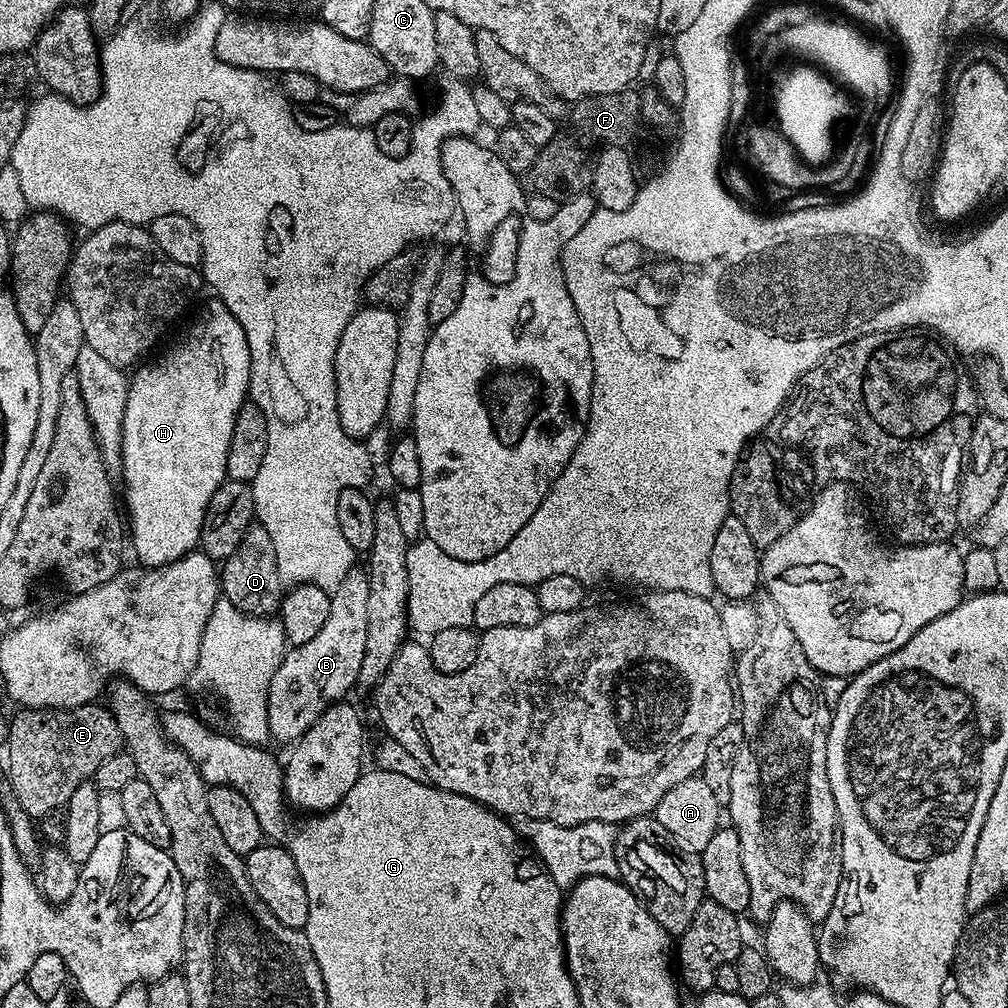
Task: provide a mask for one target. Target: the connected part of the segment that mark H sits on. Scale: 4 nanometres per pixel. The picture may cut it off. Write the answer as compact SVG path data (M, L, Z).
M213 302L208 308L208 313L192 328L185 344L172 348L161 360L153 364L144 362L131 373L128 382L128 397L126 398L126 414L122 422L122 473L124 472L124 500L128 503L126 520L130 525L130 548L136 551L136 556L141 565L146 568L155 568L161 564L170 564L181 560L200 543L200 531L206 514L206 506L210 506L210 498L214 498L214 490L224 483L228 471L226 470L226 454L230 450L230 434L234 434L234 418L238 410L249 399L248 383L250 382L250 346L246 338L246 330L228 312L228 307L219 302Z

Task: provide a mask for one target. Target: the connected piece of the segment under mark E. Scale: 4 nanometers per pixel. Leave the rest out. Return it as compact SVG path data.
M93 702L83 704L77 708L26 708L17 711L16 717L14 715L11 717L6 741L6 747L8 747L8 773L6 773L6 779L10 785L11 795L26 810L28 816L39 818L39 816L48 816L51 812L59 813L64 805L68 803L70 794L74 794L74 790L78 790L78 786L89 783L95 777L98 766L102 766L102 762L106 762L106 758L114 758L114 754L118 754L124 748L124 740L120 737L120 731L116 721L112 719L111 711L107 707L99 708L98 705L99 703Z

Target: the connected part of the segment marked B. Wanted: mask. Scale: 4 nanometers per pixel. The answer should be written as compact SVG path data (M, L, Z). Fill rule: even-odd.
M354 566L346 574L346 578L339 587L330 593L330 615L318 635L310 638L310 642L289 647L284 653L282 662L270 678L268 691L268 735L274 741L288 740L295 742L304 736L331 704L343 701L344 696L353 687L357 687L362 670L362 658L366 654L366 629L370 623L367 613L370 602L370 582L368 573L363 567Z

